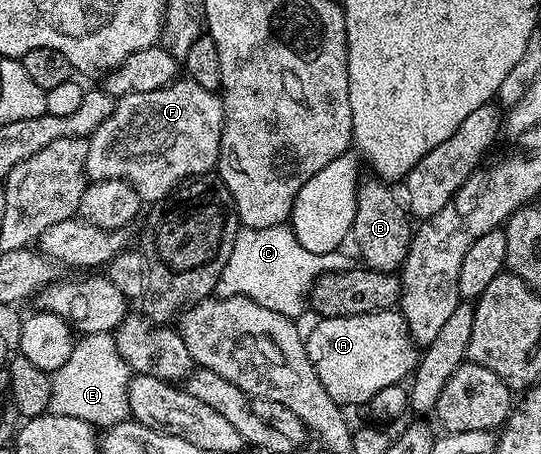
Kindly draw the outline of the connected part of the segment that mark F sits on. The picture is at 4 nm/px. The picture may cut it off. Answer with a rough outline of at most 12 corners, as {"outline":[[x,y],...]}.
{"outline":[[177,79],[116,101],[84,172],[141,202],[217,168],[224,103]]}

